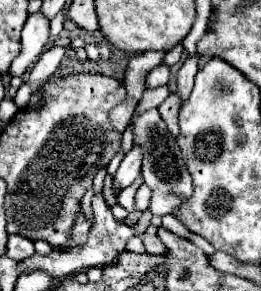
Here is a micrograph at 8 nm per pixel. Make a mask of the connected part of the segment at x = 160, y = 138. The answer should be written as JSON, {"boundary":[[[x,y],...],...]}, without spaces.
{"boundary":[[[147,110],[143,114],[133,116],[131,128],[133,128],[133,144],[139,146],[139,148],[143,148],[143,168],[141,168],[143,180],[153,190],[149,210],[155,216],[171,214],[193,192],[193,182],[191,182],[191,176],[187,172],[187,166],[185,166],[185,162],[181,158],[179,144],[171,136],[171,132],[167,130],[167,126],[161,120],[161,116],[159,116],[157,110]]]}

